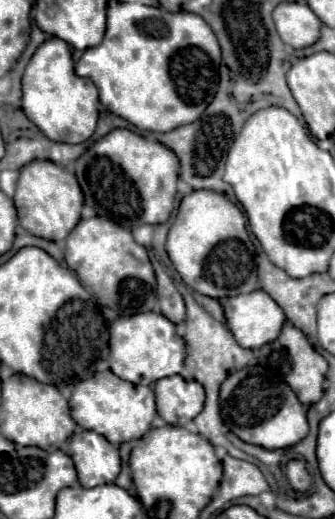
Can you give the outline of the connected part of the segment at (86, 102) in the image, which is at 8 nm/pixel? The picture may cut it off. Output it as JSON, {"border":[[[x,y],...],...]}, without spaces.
{"border":[[[50,37],[32,55],[22,77],[22,111],[52,141],[82,143],[94,133],[98,121],[98,89],[90,79],[74,73],[72,53],[66,41]]]}

